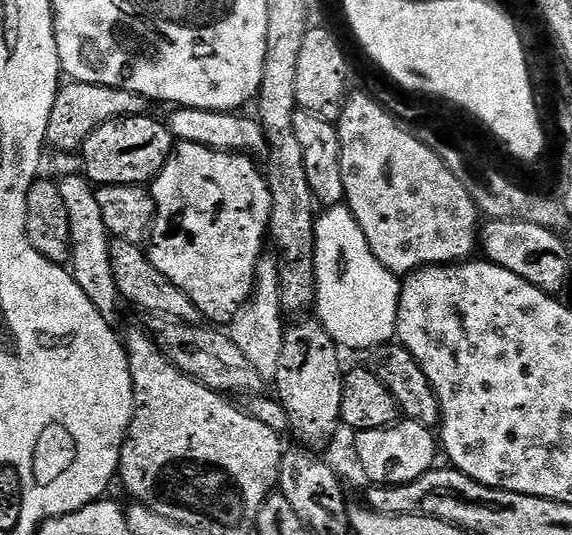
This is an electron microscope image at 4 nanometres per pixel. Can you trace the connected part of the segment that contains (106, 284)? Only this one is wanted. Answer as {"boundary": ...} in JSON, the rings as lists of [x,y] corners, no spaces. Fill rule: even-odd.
{"boundary":[[[73,173],[58,181],[58,188],[67,209],[68,224],[71,226],[72,246],[70,248],[70,265],[73,277],[79,283],[87,298],[103,316],[108,325],[118,327],[121,320],[119,293],[114,286],[114,275],[111,273],[109,246],[111,237],[100,213],[96,189],[84,175]]]}

